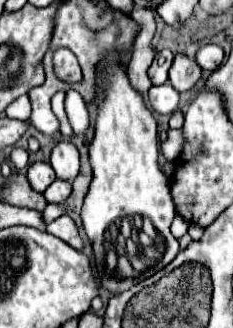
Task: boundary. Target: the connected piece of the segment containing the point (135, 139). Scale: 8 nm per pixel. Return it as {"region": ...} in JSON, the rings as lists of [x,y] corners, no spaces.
{"region":[[[109,60],[109,80],[105,88],[105,100],[99,100],[95,138],[89,146],[93,180],[81,208],[81,222],[93,246],[97,278],[101,286],[113,294],[119,294],[133,286],[133,280],[121,280],[115,274],[115,266],[107,264],[107,244],[115,244],[113,238],[117,238],[119,234],[117,226],[121,218],[139,214],[147,216],[153,222],[157,232],[165,238],[165,264],[169,264],[179,252],[179,242],[169,230],[175,216],[175,206],[169,192],[169,178],[159,170],[157,156],[159,156],[159,138],[153,114],[145,106],[141,94],[137,94],[129,84],[125,70],[115,60]]]}

